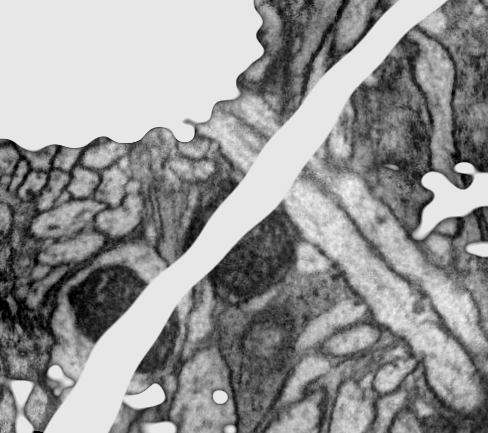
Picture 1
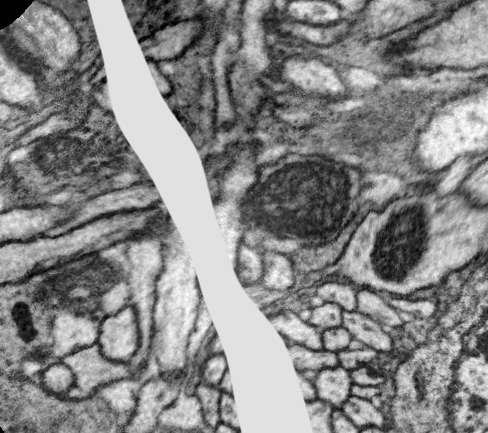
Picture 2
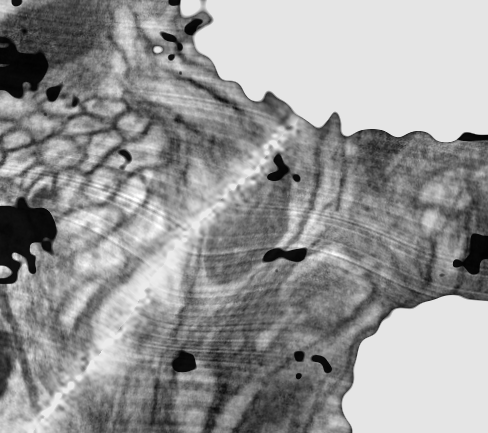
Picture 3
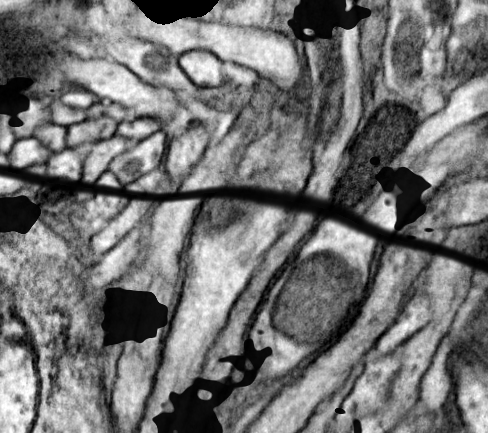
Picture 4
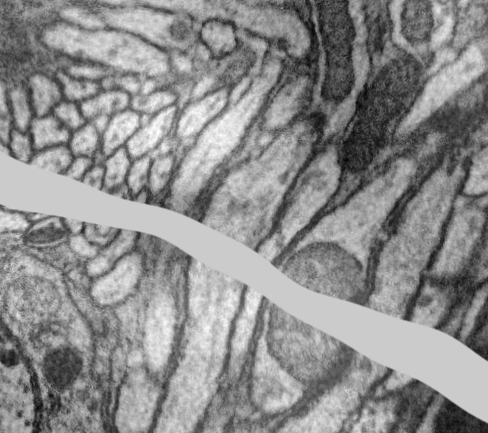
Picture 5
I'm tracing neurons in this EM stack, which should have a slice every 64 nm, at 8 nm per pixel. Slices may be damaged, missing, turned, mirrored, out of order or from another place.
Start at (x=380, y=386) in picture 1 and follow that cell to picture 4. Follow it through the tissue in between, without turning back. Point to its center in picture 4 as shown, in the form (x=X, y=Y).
(x=414, y=316)

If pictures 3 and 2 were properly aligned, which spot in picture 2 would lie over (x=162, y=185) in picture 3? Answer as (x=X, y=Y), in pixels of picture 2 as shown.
(x=303, y=301)

